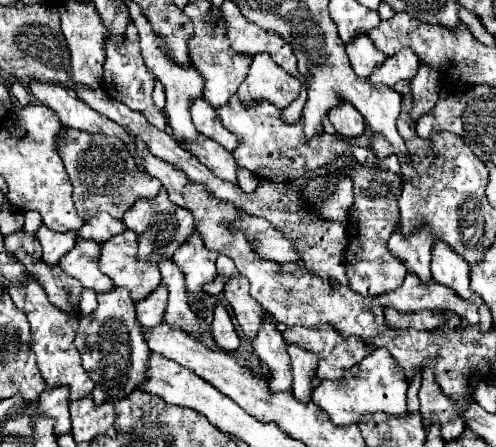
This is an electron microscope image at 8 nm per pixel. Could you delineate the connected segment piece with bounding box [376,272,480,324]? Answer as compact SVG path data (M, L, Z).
M410 272L406 274L404 284L396 292L386 292L382 296L376 296L376 302L380 306L392 306L400 312L450 310L460 318L466 318L470 324L478 324L480 320L474 304L470 304L468 300L462 300L460 296L454 296L450 288L434 280L430 280L430 284L422 284L418 276L410 276Z

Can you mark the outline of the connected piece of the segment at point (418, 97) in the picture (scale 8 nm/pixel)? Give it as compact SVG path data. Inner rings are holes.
M420 64L418 74L410 82L412 86L412 98L414 98L414 108L410 112L410 118L416 122L422 114L426 114L430 108L434 108L438 100L438 90L440 90L440 80L438 74L426 64Z

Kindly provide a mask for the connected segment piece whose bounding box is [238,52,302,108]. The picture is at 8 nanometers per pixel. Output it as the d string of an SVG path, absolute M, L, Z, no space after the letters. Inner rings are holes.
M262 52L254 56L248 76L238 88L238 94L246 104L262 98L276 104L278 108L286 108L298 98L300 88L302 82L296 76L286 74L286 70L282 70L270 56L266 56L266 52Z

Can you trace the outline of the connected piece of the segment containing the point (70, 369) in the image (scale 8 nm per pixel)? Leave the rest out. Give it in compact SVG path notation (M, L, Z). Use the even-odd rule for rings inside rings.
M26 274L26 288L8 288L8 294L12 296L18 310L22 310L28 318L30 330L32 330L32 350L38 358L38 368L42 372L42 378L48 386L68 386L70 388L70 400L80 400L88 396L94 388L94 382L90 376L86 376L86 370L82 368L82 358L78 356L78 350L74 348L74 336L78 330L78 318L70 316L68 312L62 312L54 304L50 304L46 292L42 286Z

